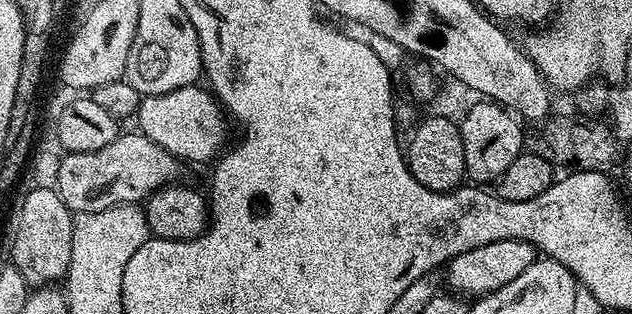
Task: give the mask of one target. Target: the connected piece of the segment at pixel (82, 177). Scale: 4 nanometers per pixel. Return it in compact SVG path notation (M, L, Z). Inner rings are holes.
M133 130L133 132L128 132L125 134L117 135L114 142L110 142L110 146L102 146L102 150L90 150L89 152L69 152L64 154L61 158L61 166L58 170L58 178L56 184L56 190L60 193L60 197L63 198L64 204L69 210L74 214L79 214L81 212L101 212L107 208L113 208L119 204L134 204L139 205L141 202L148 199L152 193L158 191L160 188L167 188L169 184L173 183L177 179L176 176L182 168L181 161L177 160L176 157L171 156L166 150L162 150L162 146L158 146L150 138L146 138L144 133L139 130Z

